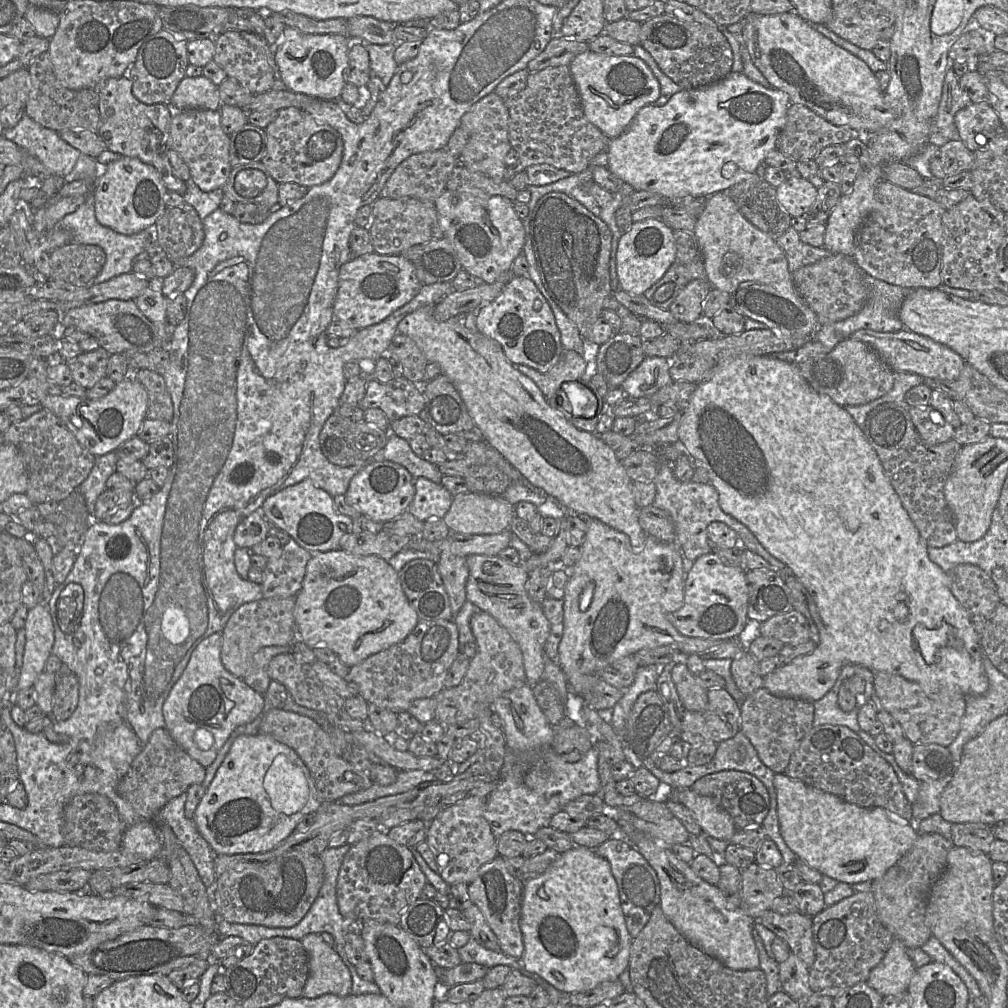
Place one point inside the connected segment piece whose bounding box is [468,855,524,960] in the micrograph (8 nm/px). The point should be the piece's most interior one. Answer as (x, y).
(495, 891)

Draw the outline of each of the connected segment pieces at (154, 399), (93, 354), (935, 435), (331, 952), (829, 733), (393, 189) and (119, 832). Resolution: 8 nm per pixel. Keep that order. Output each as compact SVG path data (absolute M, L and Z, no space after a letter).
M148 369L135 371L135 379L144 386L148 394L146 417L170 423L173 418L173 404L162 375Z
M100 347L65 362L71 370L73 381L84 389L91 389L100 379L106 377L109 358L110 354Z
M911 406L908 412L919 437L929 446L939 445L951 440L955 429L946 422L944 425L934 424L930 419L932 406Z
M308 934L301 943L309 956L309 976L302 997L313 999L325 994L350 995L351 973L338 953L323 941L320 934Z
M824 724L812 727L791 755L784 774L861 807L882 807L910 822L912 806L891 765L851 729Z
M447 149L413 154L396 167L381 190L380 197L414 198L432 201L435 204L435 200L446 190L447 181L457 165L459 165L459 157L454 156Z
M86 793L73 797L64 807L61 832L64 846L80 847L93 851L120 850L123 835L128 828L114 803L106 796Z

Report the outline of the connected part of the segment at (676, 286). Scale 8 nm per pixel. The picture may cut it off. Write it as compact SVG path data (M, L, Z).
M673 230L676 258L665 275L644 296L661 309L669 309L680 291L693 280L705 280L703 257L693 232Z

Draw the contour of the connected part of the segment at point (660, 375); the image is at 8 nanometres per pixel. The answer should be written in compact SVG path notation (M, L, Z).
M646 357L625 379L621 388L628 398L650 396L672 382L670 367L669 358Z

